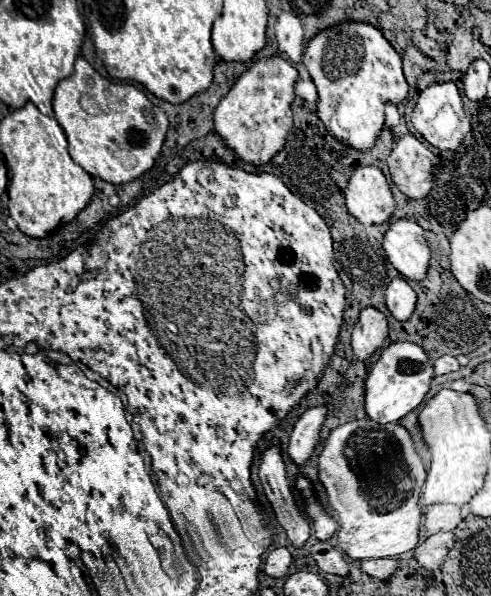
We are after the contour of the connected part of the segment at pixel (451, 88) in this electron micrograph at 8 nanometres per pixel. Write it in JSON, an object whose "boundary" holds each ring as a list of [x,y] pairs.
{"boundary":[[[454,81],[432,83],[424,91],[420,91],[420,97],[412,113],[412,125],[430,145],[438,149],[456,149],[462,143],[464,135],[470,131],[470,121],[464,113],[462,99]]]}

